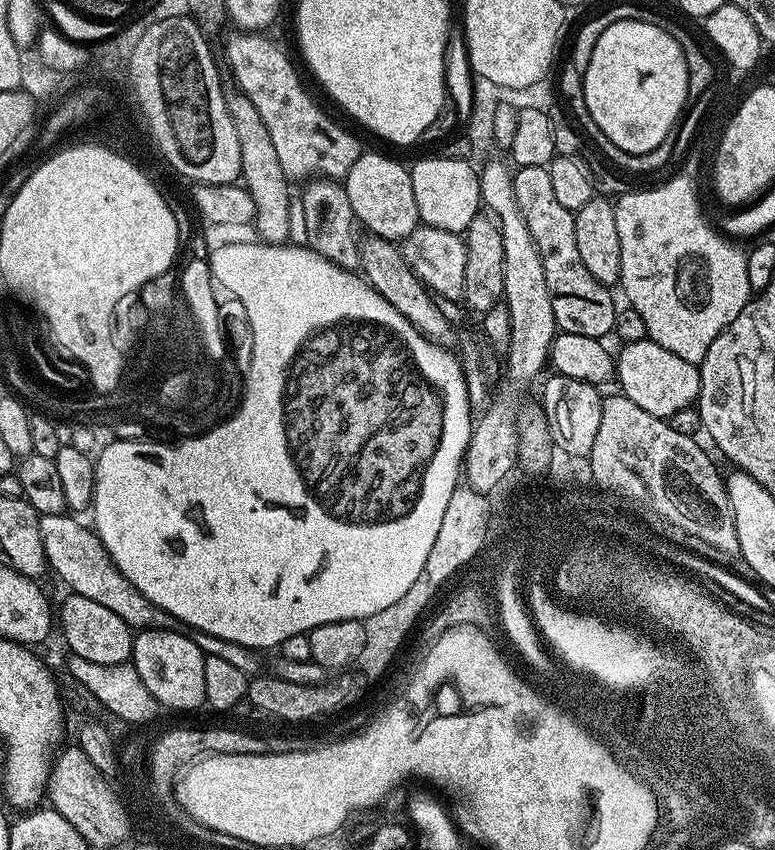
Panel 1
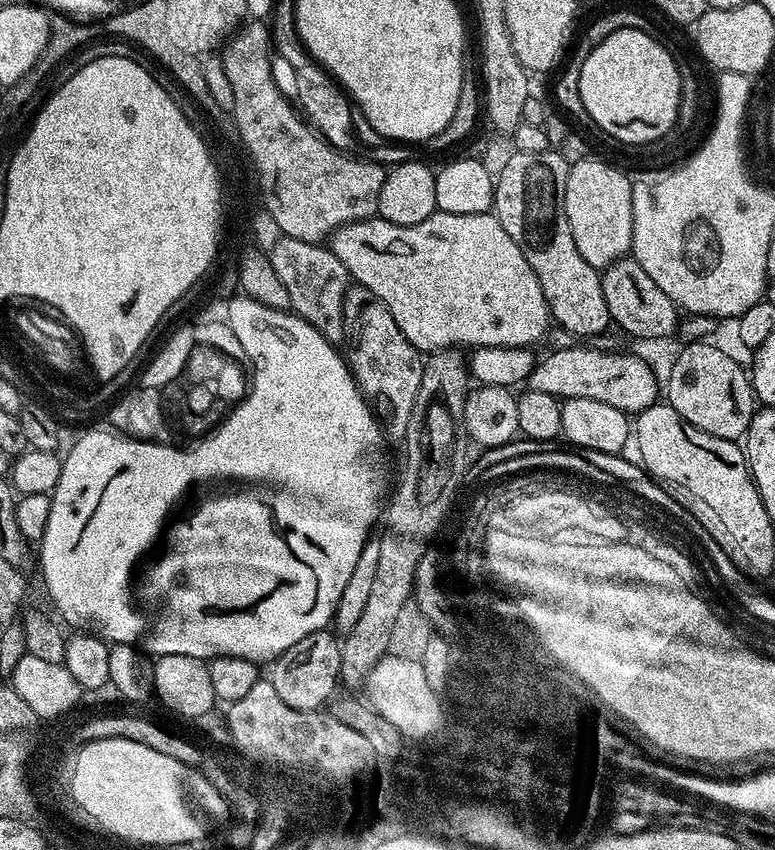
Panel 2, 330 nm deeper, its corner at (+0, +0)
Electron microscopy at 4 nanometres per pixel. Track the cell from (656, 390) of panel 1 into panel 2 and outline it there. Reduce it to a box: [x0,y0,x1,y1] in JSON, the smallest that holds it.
[526,346,662,414]

